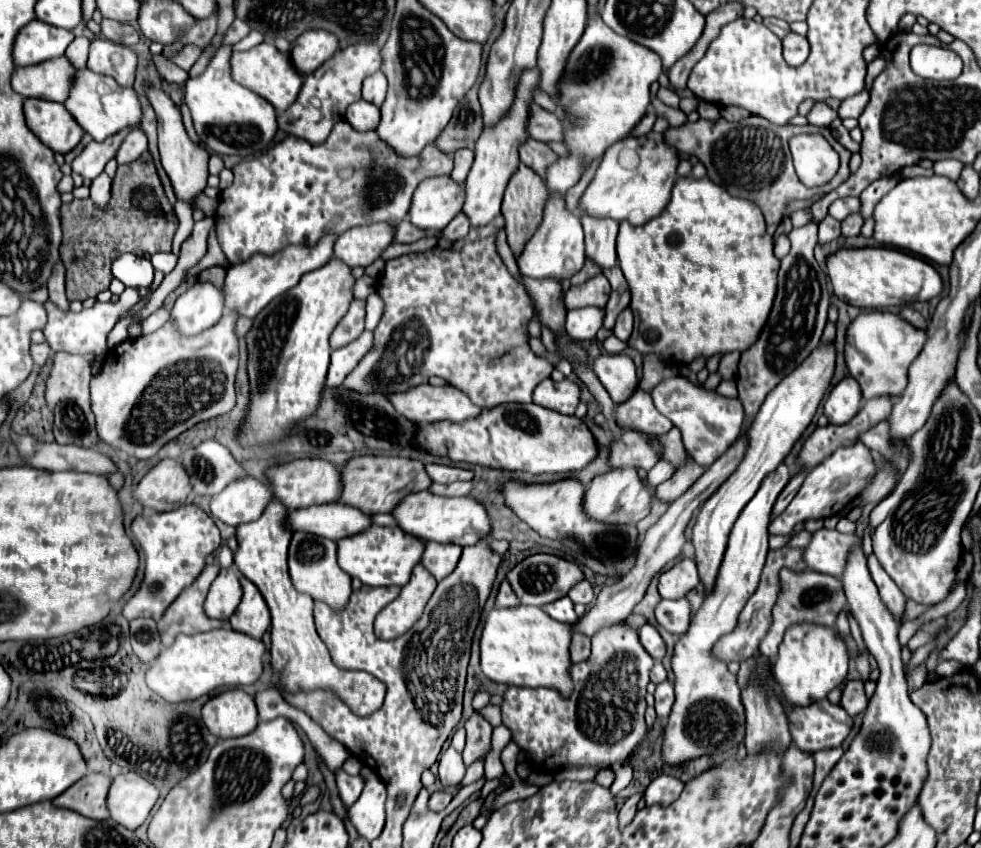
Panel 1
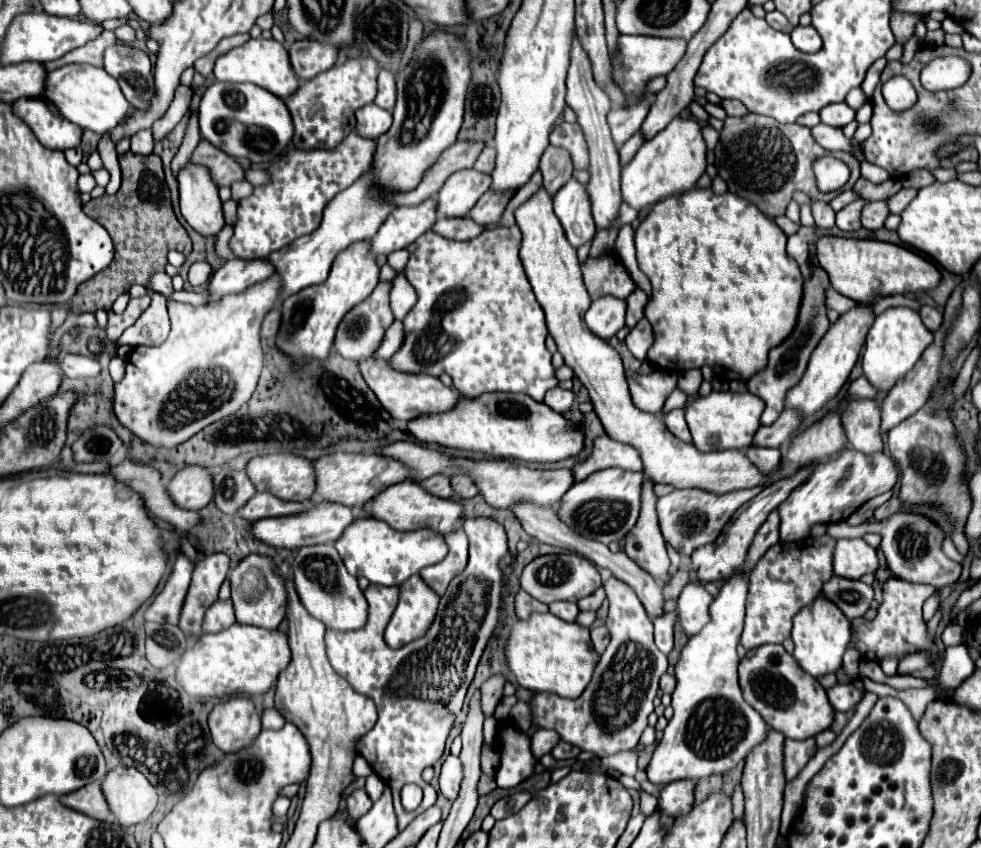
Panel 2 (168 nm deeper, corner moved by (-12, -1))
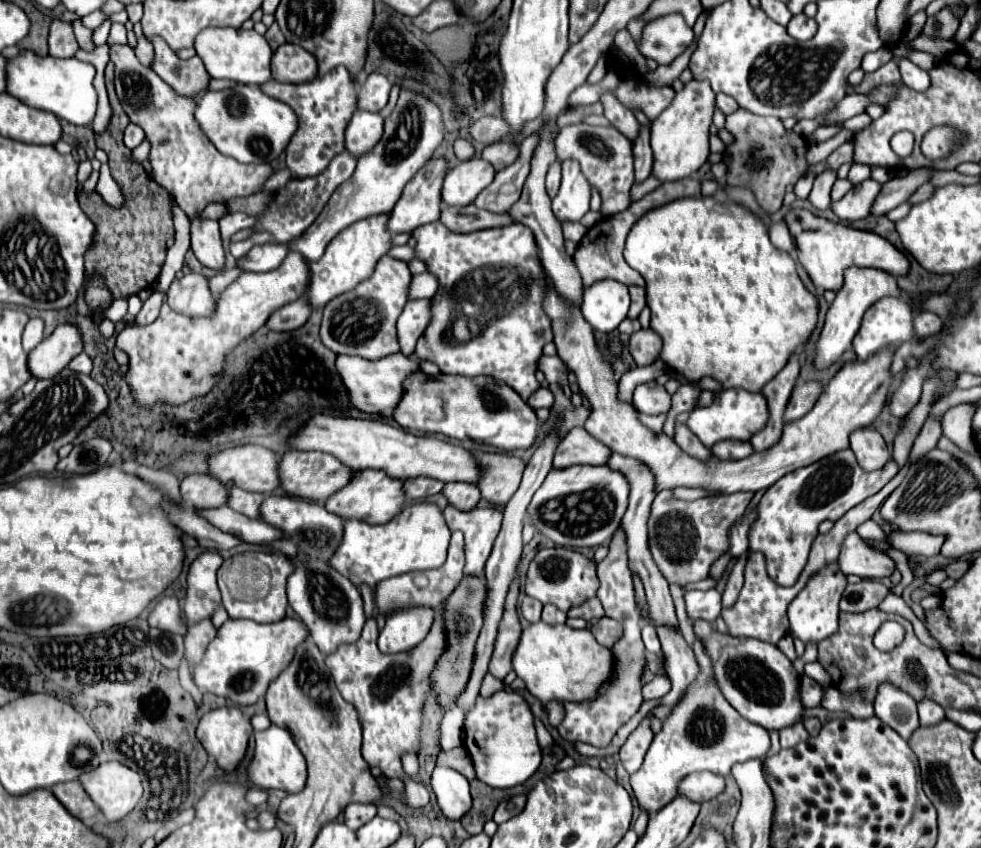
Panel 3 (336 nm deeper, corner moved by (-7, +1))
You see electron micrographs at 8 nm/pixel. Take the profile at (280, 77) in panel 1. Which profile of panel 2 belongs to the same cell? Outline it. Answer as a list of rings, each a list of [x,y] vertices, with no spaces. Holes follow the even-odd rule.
[[[250,38],[246,44],[236,46],[236,48],[228,50],[226,54],[218,56],[216,66],[214,66],[214,76],[220,82],[252,82],[252,84],[276,94],[278,98],[290,96],[300,86],[298,78],[292,72],[286,48],[280,42],[276,42],[274,38],[270,38],[270,40]]]

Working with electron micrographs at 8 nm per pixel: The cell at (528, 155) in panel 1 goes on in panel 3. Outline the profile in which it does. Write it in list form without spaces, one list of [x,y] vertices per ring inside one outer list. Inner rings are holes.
[[[555,160],[551,166],[549,166],[549,172],[547,172],[547,194],[553,198],[559,190],[559,182],[561,182],[561,162]]]

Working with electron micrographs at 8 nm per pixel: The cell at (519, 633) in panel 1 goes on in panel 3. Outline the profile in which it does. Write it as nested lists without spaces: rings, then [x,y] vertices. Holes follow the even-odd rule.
[[[541,620],[523,628],[513,654],[513,670],[543,704],[551,700],[581,702],[593,698],[595,690],[611,676],[611,660],[611,650],[601,646],[587,628],[575,630],[567,624],[547,624]]]

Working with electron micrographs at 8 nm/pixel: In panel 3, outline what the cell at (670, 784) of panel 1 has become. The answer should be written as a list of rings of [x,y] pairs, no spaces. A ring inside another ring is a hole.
[[[695,772],[679,782],[677,794],[687,796],[691,802],[705,802],[723,792],[723,788],[725,788],[723,776],[711,772]]]

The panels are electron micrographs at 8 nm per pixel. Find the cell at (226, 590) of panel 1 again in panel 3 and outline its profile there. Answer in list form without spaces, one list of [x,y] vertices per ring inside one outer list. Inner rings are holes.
[[[209,618],[187,628],[187,634],[185,634],[185,656],[189,660],[189,666],[193,666],[193,664],[197,664],[201,660],[207,644],[215,636],[217,636],[217,628],[213,626],[213,622]]]

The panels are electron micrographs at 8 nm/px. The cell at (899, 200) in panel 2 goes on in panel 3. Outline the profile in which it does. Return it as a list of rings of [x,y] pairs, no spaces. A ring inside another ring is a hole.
[[[927,182],[927,184],[919,186],[919,188],[909,196],[909,200],[907,200],[907,202],[909,202],[909,204],[919,204],[919,202],[927,200],[927,198],[933,194],[933,190],[935,190],[935,188],[933,188],[933,184],[929,184],[929,182]]]

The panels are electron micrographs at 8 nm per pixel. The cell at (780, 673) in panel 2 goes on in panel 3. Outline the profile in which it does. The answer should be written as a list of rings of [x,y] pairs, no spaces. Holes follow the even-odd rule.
[[[703,620],[693,628],[697,636],[703,636],[707,654],[713,658],[715,678],[723,696],[743,718],[753,724],[761,724],[767,730],[781,730],[803,720],[805,706],[799,696],[799,674],[777,646],[755,638],[733,638],[729,634],[721,634]]]

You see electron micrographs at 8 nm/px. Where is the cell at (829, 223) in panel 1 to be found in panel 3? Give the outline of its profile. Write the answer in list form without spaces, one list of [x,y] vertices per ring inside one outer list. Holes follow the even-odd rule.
[[[865,180],[857,186],[853,186],[853,190],[849,194],[845,194],[841,200],[831,204],[831,210],[835,212],[835,216],[839,220],[863,220],[869,214],[871,202],[875,200],[875,196],[879,194],[881,184],[875,180]]]

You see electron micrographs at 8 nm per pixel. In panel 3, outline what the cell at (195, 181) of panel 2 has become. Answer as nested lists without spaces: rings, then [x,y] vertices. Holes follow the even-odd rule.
[[[197,212],[191,220],[191,250],[203,266],[221,270],[225,266],[225,252],[221,246],[219,224],[217,220],[203,218],[201,214],[203,212]]]

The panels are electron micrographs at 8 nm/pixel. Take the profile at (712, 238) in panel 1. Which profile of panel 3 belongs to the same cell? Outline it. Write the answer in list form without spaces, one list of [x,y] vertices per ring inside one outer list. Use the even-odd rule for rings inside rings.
[[[691,196],[683,200],[673,200],[671,204],[663,204],[663,208],[655,208],[647,214],[643,214],[635,228],[631,228],[625,244],[625,260],[631,268],[639,270],[639,274],[645,278],[647,286],[647,304],[651,308],[651,328],[661,336],[663,350],[661,360],[675,372],[683,374],[689,380],[701,380],[703,376],[711,376],[723,384],[723,388],[743,388],[747,392],[761,392],[763,384],[787,364],[789,356],[803,348],[809,334],[813,332],[817,324],[817,298],[803,286],[801,278],[797,276],[795,262],[791,256],[779,248],[775,248],[769,240],[769,228],[745,206],[741,204],[721,204],[713,196]]]

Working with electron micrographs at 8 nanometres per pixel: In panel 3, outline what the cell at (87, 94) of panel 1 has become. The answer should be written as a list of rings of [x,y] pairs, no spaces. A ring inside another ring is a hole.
[[[25,52],[9,62],[7,92],[29,106],[53,112],[57,118],[75,126],[89,126],[97,112],[97,90],[93,86],[93,76],[95,68],[89,62],[77,58],[41,58],[33,52]]]

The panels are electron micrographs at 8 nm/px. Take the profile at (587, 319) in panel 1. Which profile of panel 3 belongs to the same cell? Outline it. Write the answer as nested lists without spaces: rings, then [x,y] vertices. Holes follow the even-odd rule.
[[[601,280],[583,292],[581,312],[597,332],[613,332],[629,310],[627,286],[615,280]]]

